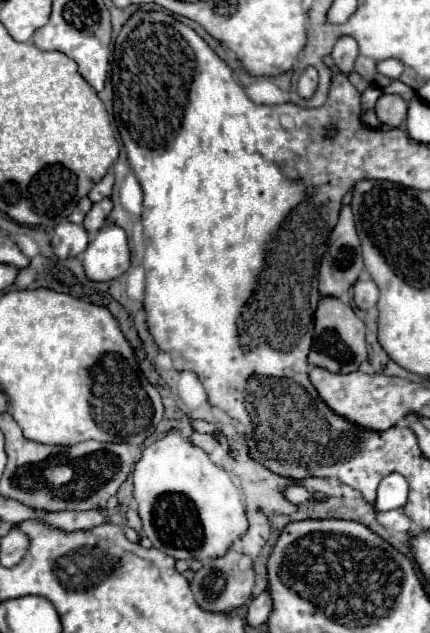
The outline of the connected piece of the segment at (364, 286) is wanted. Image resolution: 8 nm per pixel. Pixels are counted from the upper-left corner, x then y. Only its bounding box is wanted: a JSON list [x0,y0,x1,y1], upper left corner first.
[353,279,379,311]

